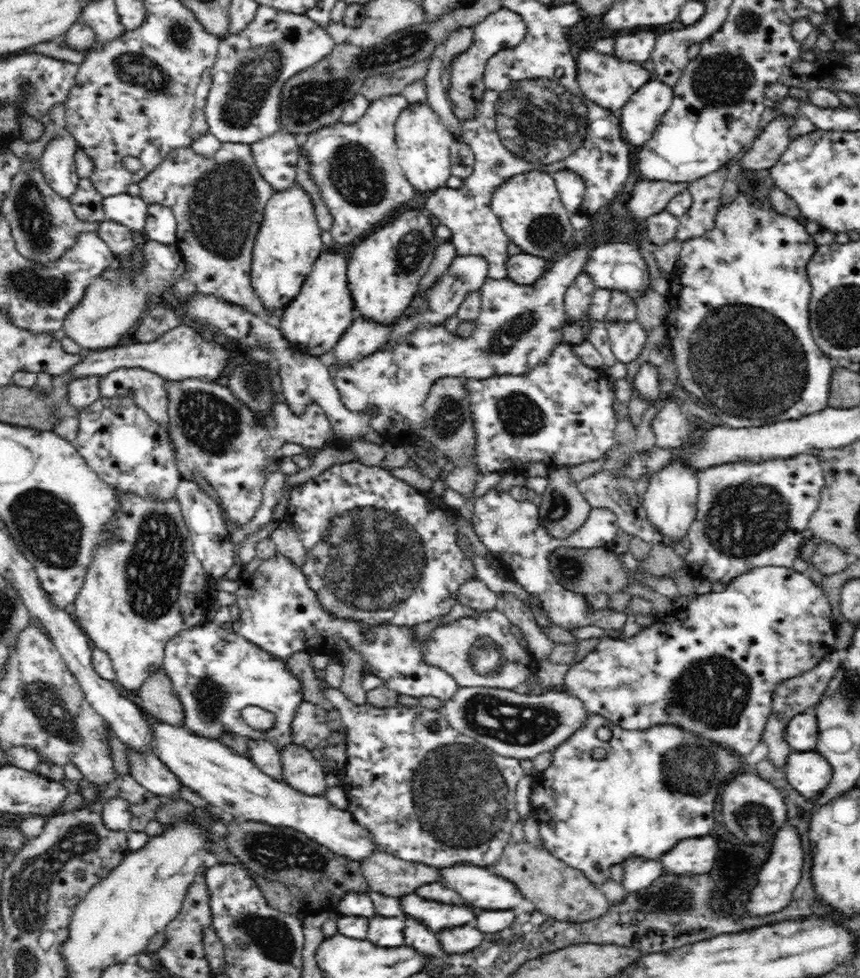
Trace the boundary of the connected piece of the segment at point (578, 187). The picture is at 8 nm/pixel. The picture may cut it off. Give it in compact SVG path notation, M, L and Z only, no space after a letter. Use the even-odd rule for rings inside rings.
M570 171L553 172L560 200L564 208L572 213L579 214L587 203L585 199L585 184L580 176Z

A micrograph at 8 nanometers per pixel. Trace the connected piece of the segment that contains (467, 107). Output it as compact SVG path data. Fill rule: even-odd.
M504 7L489 14L482 22L473 27L474 40L472 44L466 51L454 56L451 62L451 82L448 98L451 101L453 113L459 120L470 118L474 108L476 108L476 102L482 99L482 78L487 60L501 50L518 46L524 40L528 30L527 24L518 13Z

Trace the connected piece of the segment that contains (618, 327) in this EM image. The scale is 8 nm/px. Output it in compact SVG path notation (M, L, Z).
M608 321L605 323L614 357L622 363L632 363L646 344L647 333L637 321Z

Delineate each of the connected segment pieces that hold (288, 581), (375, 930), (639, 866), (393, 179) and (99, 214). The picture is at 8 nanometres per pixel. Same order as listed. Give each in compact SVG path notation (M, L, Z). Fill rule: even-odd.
M281 552L272 554L272 556L270 556L270 558L266 558L266 560L255 557L252 562L250 562L250 564L242 567L237 583L239 584L239 587L234 593L239 608L239 618L238 620L231 622L231 630L239 637L250 641L252 644L262 648L263 651L268 652L268 655L271 657L285 661L290 655L293 655L294 653L306 652L310 656L314 656L314 654L324 654L324 656L331 656L339 660L343 656L343 652L346 649L352 649L352 651L356 651L356 653L362 657L364 674L365 671L367 671L369 674L374 674L378 676L378 678L382 678L382 680L384 680L383 685L396 691L399 695L404 694L408 696L414 696L416 698L421 696L435 696L436 698L439 698L445 702L452 698L454 694L456 694L456 691L460 688L460 686L458 686L457 680L449 672L446 672L439 666L428 664L425 661L425 644L427 643L428 638L423 642L418 642L418 640L414 638L414 626L398 626L397 624L388 624L387 622L384 622L384 624L367 624L367 622L362 622L361 620L354 620L353 618L341 618L340 616L334 616L333 614L330 614L329 611L324 608L324 605L318 598L317 592L314 592L314 589L309 587L309 584L306 580L306 574L304 571L302 571L302 568L296 568L296 566L294 566L294 562L292 562L287 556L284 556Z
M374 916L369 919L366 938L382 948L396 948L404 944L404 918Z
M628 860L621 865L623 866L621 883L628 892L632 893L646 890L662 874L662 864L658 861Z
M401 95L376 99L356 122L344 124L340 120L300 139L299 153L306 157L310 179L318 185L320 201L333 216L330 231L335 244L346 246L362 240L374 232L368 228L388 222L416 196L397 162L395 143L395 124L408 105L408 99Z
M88 178L78 181L76 192L70 196L72 208L76 217L84 222L101 222L106 220L102 209L103 197Z

